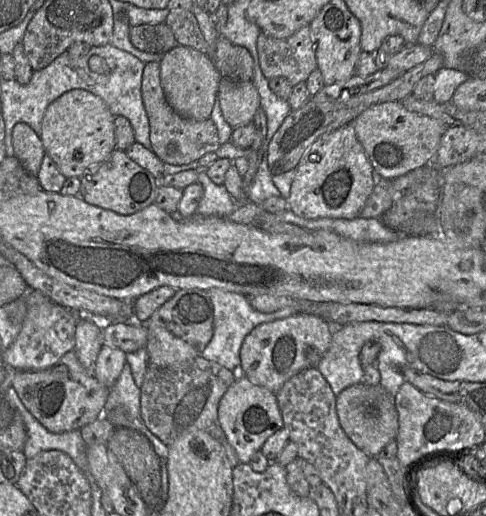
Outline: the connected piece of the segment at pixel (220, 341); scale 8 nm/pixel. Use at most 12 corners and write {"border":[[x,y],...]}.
{"border":[[219,288],[213,337],[200,357],[240,373],[240,350],[258,325],[297,313],[255,310],[247,297]]}

